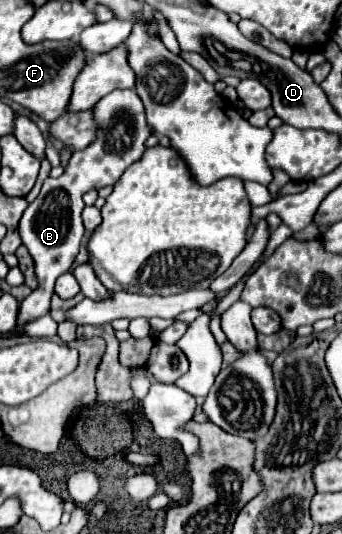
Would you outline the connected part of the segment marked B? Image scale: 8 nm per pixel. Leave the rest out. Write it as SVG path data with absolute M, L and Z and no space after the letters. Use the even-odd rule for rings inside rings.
M115 90L105 98L101 98L99 104L95 106L95 120L99 122L97 140L85 150L73 152L63 176L47 178L43 182L39 196L35 198L33 204L27 206L19 222L19 234L35 260L35 274L39 280L39 288L21 302L19 324L49 314L49 302L55 280L71 268L75 256L79 254L81 240L85 236L83 218L81 218L81 212L85 208L83 194L91 188L115 184L121 178L121 174L133 162L137 162L145 152L143 142L149 138L151 130L145 120L143 102L133 90Z

